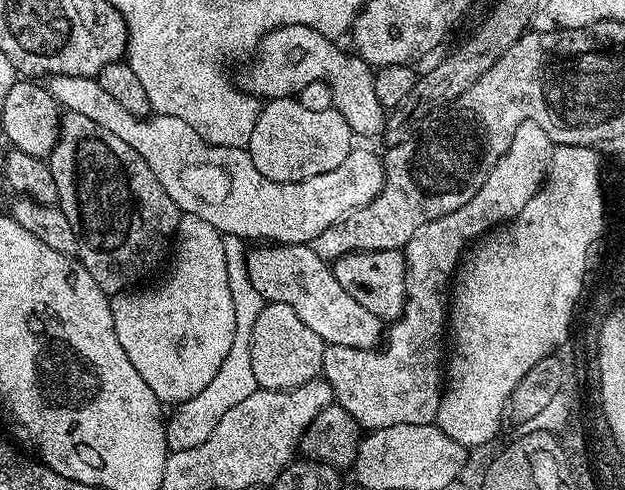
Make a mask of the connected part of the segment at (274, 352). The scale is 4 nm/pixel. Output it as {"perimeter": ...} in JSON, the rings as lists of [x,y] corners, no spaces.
{"perimeter":[[[267,303],[251,334],[253,374],[258,386],[265,391],[292,391],[294,387],[304,387],[309,381],[320,378],[324,346],[321,337],[317,337],[289,305]]]}

